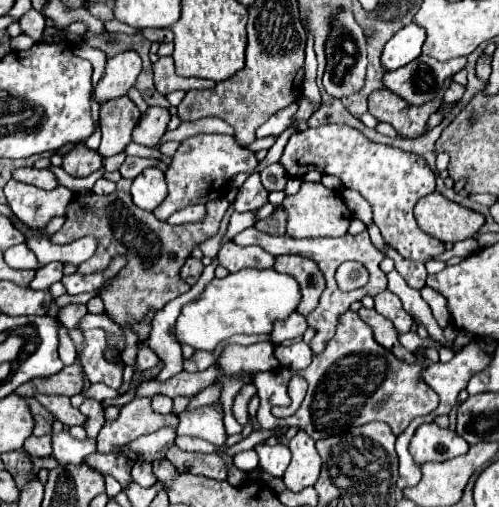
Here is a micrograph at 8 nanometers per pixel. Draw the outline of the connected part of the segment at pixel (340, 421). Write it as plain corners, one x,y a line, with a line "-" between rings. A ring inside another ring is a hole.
345,311
339,317
335,337
327,343
327,349
321,355
315,355
307,369
299,371
299,375
303,375
309,383
309,391
303,407
299,407
295,415
287,419
277,419
271,415
271,407
279,405
279,397
283,397
283,391
293,375
289,367
253,375
253,383
259,389
261,399
257,421
261,423
261,429
267,431
299,427
315,441
327,439
329,435
341,435
341,431
365,425
367,421
385,421
395,435
401,435
409,421
419,415
433,413
439,405
437,393
419,379
423,363
423,357
417,357
415,365
399,361
393,353
375,343
371,327
363,323
355,311
-
379,401
383,401
381,407
377,407

